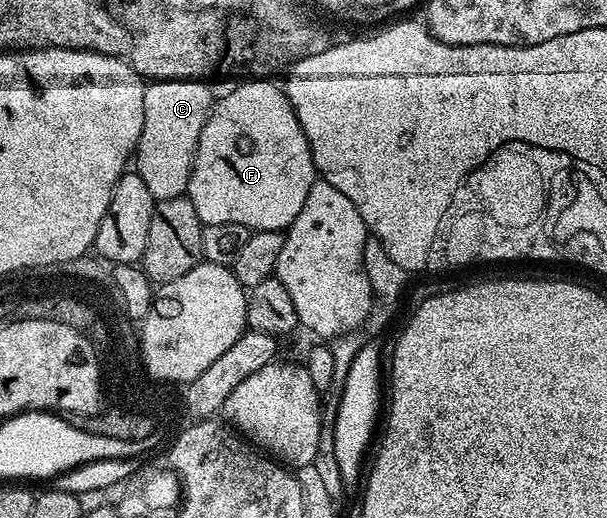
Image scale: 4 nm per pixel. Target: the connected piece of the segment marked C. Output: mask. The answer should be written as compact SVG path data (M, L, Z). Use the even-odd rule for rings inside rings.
M202 78L195 79L179 79L179 80L157 80L155 82L148 82L145 86L145 122L141 124L141 137L135 146L135 153L133 156L133 170L141 177L141 181L145 181L145 185L149 188L149 193L156 201L161 199L168 199L169 197L177 197L184 194L189 185L189 177L191 176L191 166L195 163L195 150L199 144L201 137L201 129L205 129L205 121L209 117L211 108L215 106L217 98L216 92L211 92L211 87Z

